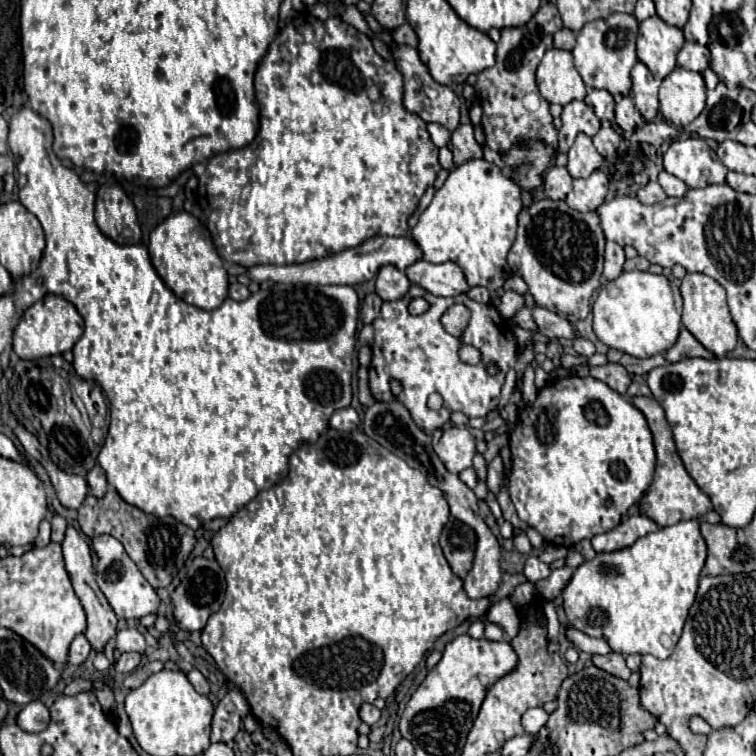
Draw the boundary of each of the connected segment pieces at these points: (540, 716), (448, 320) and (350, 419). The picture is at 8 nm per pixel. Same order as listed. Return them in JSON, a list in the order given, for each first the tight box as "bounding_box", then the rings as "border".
[{"bounding_box":[521,707,549,733],"border":[[[533,707],[533,709],[527,709],[525,713],[523,713],[523,719],[521,719],[521,725],[523,725],[523,729],[527,731],[527,733],[539,733],[539,729],[547,723],[547,719],[549,719],[549,715],[541,709],[541,707]]]},{"bounding_box":[441,303,471,335],"border":[[[455,303],[455,305],[451,305],[451,307],[447,309],[447,313],[443,315],[441,323],[443,323],[443,327],[445,327],[449,333],[461,335],[463,329],[467,327],[467,323],[469,323],[469,315],[471,315],[471,313],[469,313],[469,309],[467,309],[465,305]]]},{"bounding_box":[329,407,359,431],"border":[[[351,407],[335,411],[329,419],[329,427],[339,429],[339,431],[353,431],[353,429],[357,429],[357,425],[359,425],[359,415]]]}]

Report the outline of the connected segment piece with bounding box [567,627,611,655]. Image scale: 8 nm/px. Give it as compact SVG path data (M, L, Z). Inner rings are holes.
M569 629L567 631L567 637L573 641L573 645L579 649L579 651L585 651L585 653L591 653L591 655L607 655L611 653L611 647L607 645L607 641L603 639L593 639L577 629Z

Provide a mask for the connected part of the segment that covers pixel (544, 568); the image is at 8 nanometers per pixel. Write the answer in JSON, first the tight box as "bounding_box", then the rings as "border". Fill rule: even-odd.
{"bounding_box":[525,555,551,583],"border":[[[531,555],[525,563],[525,577],[531,581],[531,583],[537,583],[541,579],[547,579],[551,575],[551,567],[547,563],[543,563],[539,557]]]}

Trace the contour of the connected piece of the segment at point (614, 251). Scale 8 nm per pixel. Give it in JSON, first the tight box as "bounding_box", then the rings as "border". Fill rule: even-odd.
{"bounding_box":[603,241,625,281],"border":[[[607,241],[605,247],[605,269],[603,269],[603,277],[607,281],[617,279],[623,273],[623,263],[625,263],[625,253],[623,247],[617,245],[615,241]]]}

